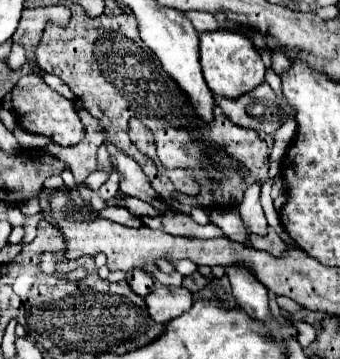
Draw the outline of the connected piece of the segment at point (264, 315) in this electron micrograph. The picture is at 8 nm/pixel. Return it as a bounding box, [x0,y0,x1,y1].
[226,267,270,321]

